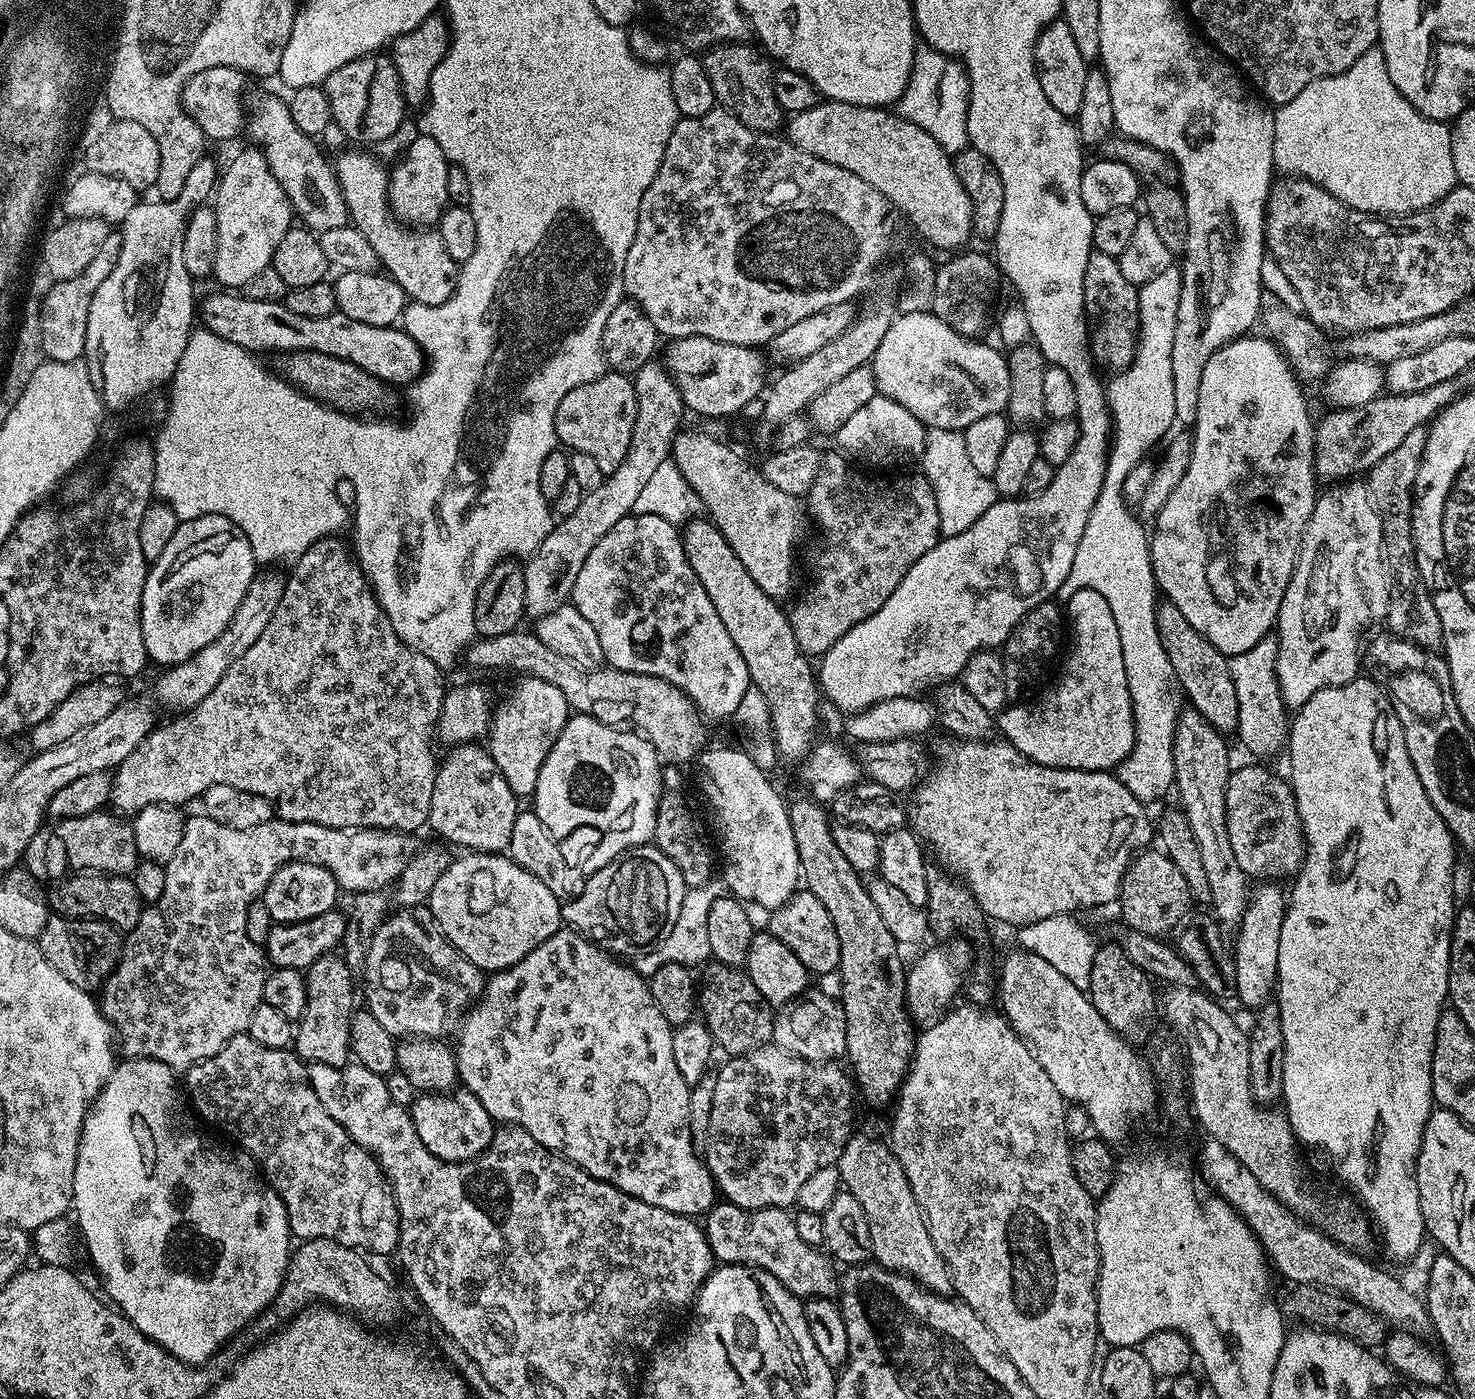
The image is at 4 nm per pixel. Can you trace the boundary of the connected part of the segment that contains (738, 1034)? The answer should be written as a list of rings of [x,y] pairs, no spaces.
[[[713,963],[698,988],[698,1012],[710,1030],[715,1047],[729,1057],[741,1056],[772,1039],[773,1009],[758,994],[758,986],[750,982],[747,971]]]

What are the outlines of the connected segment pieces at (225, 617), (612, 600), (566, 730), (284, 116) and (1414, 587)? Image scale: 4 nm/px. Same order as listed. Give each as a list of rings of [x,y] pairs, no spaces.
[[[206,514],[178,525],[174,538],[170,538],[161,557],[151,561],[146,586],[142,590],[140,621],[149,661],[156,663],[157,660],[164,664],[160,666],[181,664],[198,654],[204,646],[210,646],[210,642],[214,642],[234,618],[234,610],[238,610],[250,582],[257,574],[258,565],[250,550],[250,542],[230,518]]]
[[[638,513],[622,518],[622,522],[617,522],[600,539],[598,546],[594,546],[594,550],[590,550],[586,563],[582,565],[582,570],[578,573],[578,582],[574,582],[570,602],[578,610],[578,614],[582,614],[582,618],[586,618],[586,622],[590,622],[590,626],[594,626],[595,632],[598,633],[598,643],[602,646],[604,659],[611,667],[634,674],[650,674],[670,682],[675,688],[683,690],[696,705],[701,717],[707,718],[709,721],[711,721],[710,719],[724,720],[727,716],[735,717],[738,706],[742,706],[742,698],[746,695],[746,690],[750,687],[752,679],[746,670],[746,662],[742,658],[742,654],[738,654],[738,646],[734,646],[734,638],[730,638],[730,634],[726,634],[726,626],[722,626],[722,618],[718,618],[718,610],[714,610],[714,602],[710,602],[710,594],[706,594],[706,590],[702,590],[702,582],[698,582],[698,574],[694,574],[694,570],[690,570],[682,532],[677,525],[667,521],[666,518],[659,517],[658,514]]]
[[[572,714],[569,715],[566,726],[562,726],[558,742],[554,742],[550,754],[546,754],[546,762],[542,762],[538,786],[530,797],[530,803],[538,818],[542,818],[542,826],[546,826],[552,836],[565,838],[564,836],[578,831],[579,828],[597,828],[604,835],[596,852],[590,853],[584,860],[583,871],[591,874],[602,870],[602,866],[606,866],[628,849],[649,843],[655,837],[656,811],[661,791],[662,758],[650,741],[635,731],[621,730],[619,727],[598,722],[598,718],[593,716]]]
[[[266,96],[255,104],[253,110],[251,107],[246,132],[260,145],[271,173],[278,179],[278,184],[291,202],[293,213],[303,227],[320,235],[350,222],[335,167],[330,160],[326,160],[317,146],[319,143],[313,137],[302,134],[294,125],[288,105],[282,98]]]
[[[1428,428],[1414,430],[1382,462],[1375,464],[1366,474],[1368,491],[1382,522],[1384,535],[1384,563],[1388,569],[1388,614],[1387,631],[1393,637],[1411,640],[1417,648],[1436,650],[1444,643],[1442,622],[1438,618],[1438,610],[1434,610],[1432,596],[1428,593],[1426,582],[1418,570],[1416,547],[1412,533],[1412,505],[1418,478],[1418,466],[1422,462],[1422,454],[1426,446]]]

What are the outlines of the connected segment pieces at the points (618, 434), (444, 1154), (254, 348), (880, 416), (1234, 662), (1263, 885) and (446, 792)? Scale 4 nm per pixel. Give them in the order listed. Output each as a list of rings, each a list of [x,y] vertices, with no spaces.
[[[608,370],[604,375],[594,378],[594,382],[586,382],[582,386],[571,388],[570,394],[560,399],[558,410],[554,413],[554,436],[565,449],[590,454],[590,458],[594,458],[594,462],[598,462],[599,468],[607,474],[622,466],[622,458],[626,458],[626,450],[630,450],[630,438],[634,434],[637,414],[635,383],[623,372]]]
[[[453,1090],[450,1092],[426,1092],[415,1097],[410,1105],[412,1129],[418,1134],[422,1146],[430,1154],[434,1154],[439,1160],[445,1160],[451,1164],[465,1164],[467,1160],[475,1160],[490,1146],[494,1131],[494,1121],[486,1106],[474,1098],[474,1094],[467,1090]]]
[[[217,291],[217,296],[208,296],[198,308],[198,316],[203,327],[208,328],[218,338],[226,342],[234,342],[242,346],[247,352],[260,354],[259,352],[317,352],[318,354],[330,354],[330,358],[342,358],[362,370],[366,370],[372,376],[377,376],[389,386],[396,384],[411,385],[413,380],[419,380],[426,370],[426,357],[424,352],[410,338],[410,334],[400,326],[366,326],[366,322],[354,322],[354,318],[346,318],[340,311],[330,314],[326,318],[302,318],[302,314],[293,314],[281,301],[254,302],[254,298],[246,298],[243,294],[229,294],[227,291]]]
[[[878,394],[834,433],[834,440],[841,453],[852,458],[857,456],[868,464],[904,464],[907,460],[915,461],[923,454],[925,431],[924,424],[918,422],[906,406],[898,406],[898,402]]]
[[[1266,635],[1257,646],[1252,647],[1246,654],[1236,655],[1229,659],[1231,666],[1231,677],[1234,681],[1234,690],[1237,691],[1238,699],[1238,728],[1236,731],[1243,746],[1253,757],[1272,756],[1276,752],[1280,753],[1287,745],[1288,733],[1290,731],[1290,718],[1288,710],[1284,707],[1284,700],[1281,698],[1281,690],[1277,682],[1277,642],[1278,638],[1273,635]]]
[[[1260,882],[1251,889],[1248,905],[1242,914],[1238,929],[1235,931],[1234,959],[1236,962],[1236,995],[1237,1001],[1241,1000],[1249,1010],[1261,1008],[1269,1003],[1276,987],[1276,975],[1278,974],[1278,942],[1282,942],[1282,922],[1286,907],[1285,889],[1280,889],[1276,882]]]
[[[479,743],[453,745],[447,752],[448,756],[439,763],[435,776],[433,797],[428,815],[429,829],[433,829],[439,839],[451,845],[462,846],[461,849],[475,852],[507,851],[511,831],[514,830],[514,821],[520,811],[519,797],[506,783],[506,778],[494,762],[493,756]]]

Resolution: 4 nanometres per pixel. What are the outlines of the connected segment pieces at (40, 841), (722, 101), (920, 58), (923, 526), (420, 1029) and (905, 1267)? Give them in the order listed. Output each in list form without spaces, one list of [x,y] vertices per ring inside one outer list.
[[[101,810],[82,818],[66,818],[40,827],[34,838],[30,838],[30,846],[26,846],[22,864],[33,878],[44,882],[47,876],[64,878],[69,873],[80,874],[85,870],[131,877],[141,859],[131,823],[111,811]]]
[[[737,42],[717,44],[707,49],[702,56],[706,75],[710,78],[710,86],[714,86],[719,107],[725,108],[754,130],[775,133],[779,129],[776,127],[785,123],[786,113],[778,106],[778,98],[774,98],[774,64],[759,47],[751,48],[750,45],[748,42]]]
[[[921,47],[916,53],[910,82],[898,101],[899,115],[914,126],[922,126],[934,142],[938,142],[949,154],[969,147],[968,138],[968,73],[959,59],[950,57],[935,48]]]
[[[835,455],[823,457],[820,472],[814,478],[814,482],[806,495],[807,515],[810,517],[811,523],[813,520],[816,523],[817,530],[820,531],[820,545],[813,550],[812,557],[808,560],[809,566],[812,567],[812,585],[809,586],[808,592],[801,594],[800,601],[793,608],[787,609],[788,621],[794,630],[794,638],[798,642],[800,651],[808,658],[813,658],[812,656],[816,656],[815,658],[823,657],[824,653],[830,650],[830,646],[834,646],[834,642],[838,642],[838,638],[842,638],[842,634],[846,634],[854,626],[858,626],[858,622],[870,618],[870,614],[874,614],[878,610],[878,606],[882,606],[882,602],[886,602],[886,598],[890,598],[890,594],[894,594],[898,582],[902,582],[902,578],[906,578],[910,566],[914,566],[914,562],[918,562],[918,558],[922,558],[922,554],[926,554],[926,550],[933,548],[936,541],[941,539],[938,502],[934,498],[934,490],[930,486],[930,482],[923,474],[892,476],[889,480],[871,480],[866,473],[859,472],[858,469],[851,468],[848,465],[850,460],[847,455]]]
[[[426,906],[411,910],[396,910],[378,926],[368,953],[364,958],[362,973],[362,996],[368,999],[367,1011],[378,1018],[378,1022],[391,1036],[407,1038],[409,1036],[427,1036],[440,1038],[448,1027],[461,1019],[462,1013],[480,999],[486,983],[485,973],[472,965],[462,953],[442,934],[432,911]]]
[[[859,1134],[849,1136],[834,1165],[840,1171],[843,1191],[854,1194],[854,1198],[862,1202],[862,1211],[870,1226],[872,1260],[891,1272],[904,1273],[930,1292],[951,1293],[953,1287],[948,1267],[942,1254],[938,1254],[938,1246],[934,1246],[934,1238],[930,1238],[924,1212],[914,1198],[914,1190],[910,1190],[906,1170],[902,1170],[902,1162],[894,1158],[891,1147],[880,1140]]]

